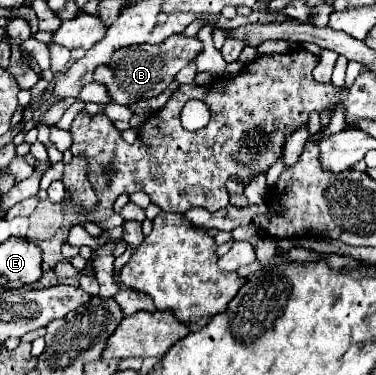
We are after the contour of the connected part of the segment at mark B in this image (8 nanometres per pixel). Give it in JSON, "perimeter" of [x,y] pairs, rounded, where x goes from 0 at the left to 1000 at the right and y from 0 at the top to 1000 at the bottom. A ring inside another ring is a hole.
{"perimeter":[[[481,91],[434,107],[428,117],[354,117],[301,139],[295,171],[274,171],[253,187],[247,213],[274,224],[295,256],[295,272],[343,283],[370,267],[423,256],[465,213],[471,192],[503,171],[524,139],[540,133],[540,117],[524,101],[492,101]]]}

